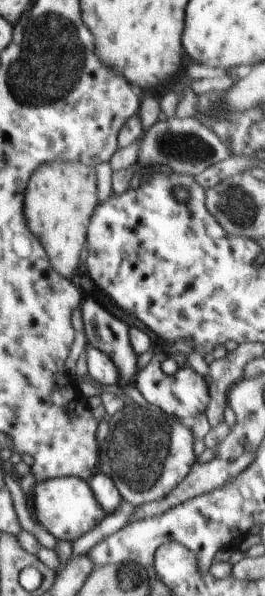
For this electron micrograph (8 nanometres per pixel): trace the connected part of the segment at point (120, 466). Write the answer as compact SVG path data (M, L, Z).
M125 403L125 407L120 409L115 415L108 416L106 423L109 427L108 437L104 443L99 445L98 450L98 469L103 474L109 475L122 499L134 507L142 507L143 503L154 503L166 497L177 485L180 485L186 475L190 473L192 466L197 461L194 455L194 434L188 429L179 418L162 413L162 410L155 405L142 405Z

